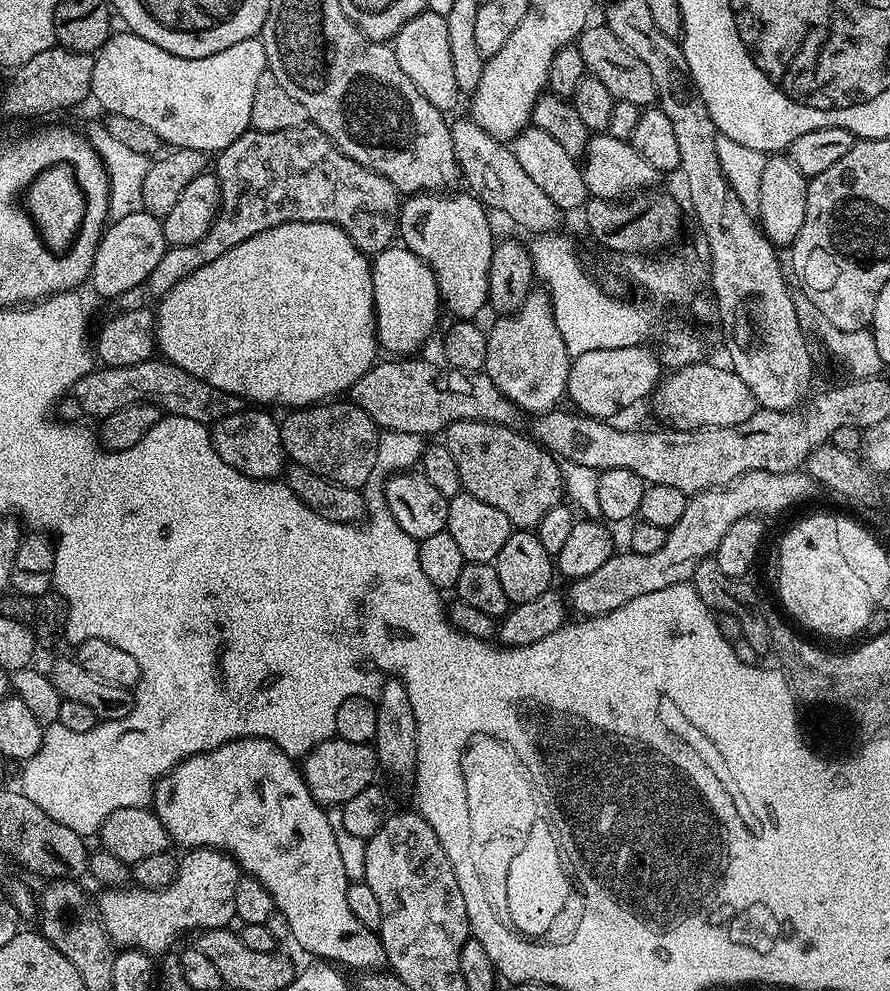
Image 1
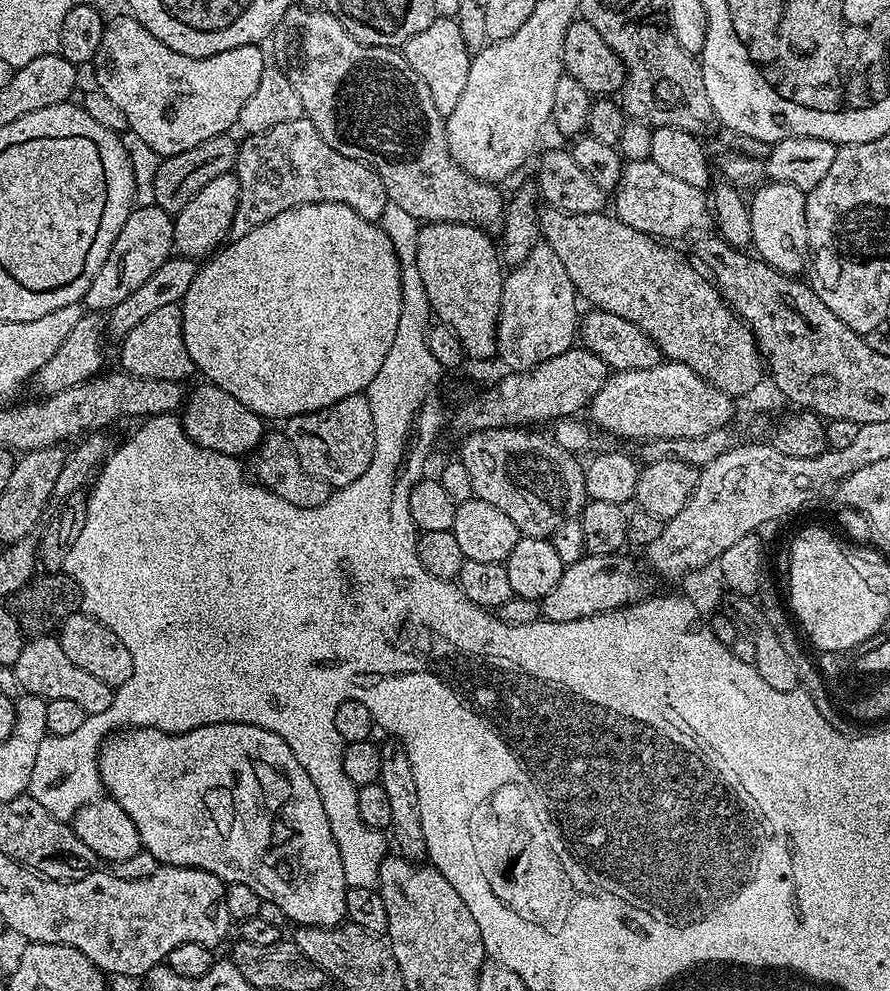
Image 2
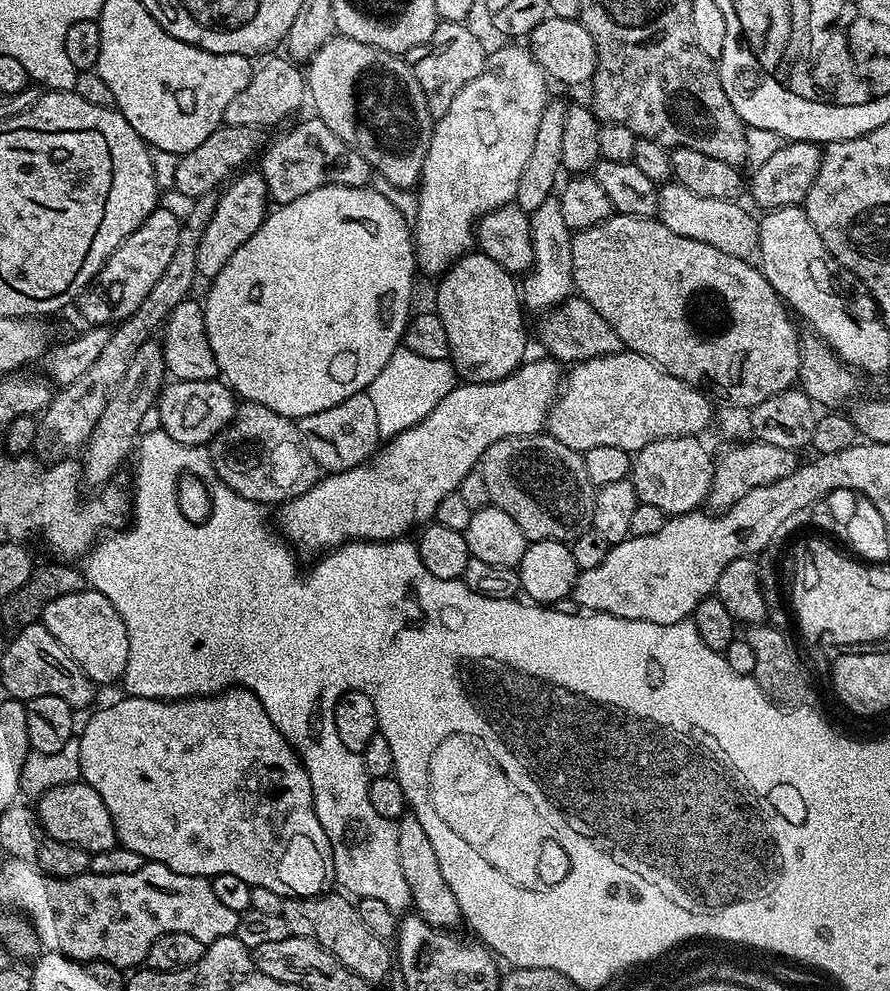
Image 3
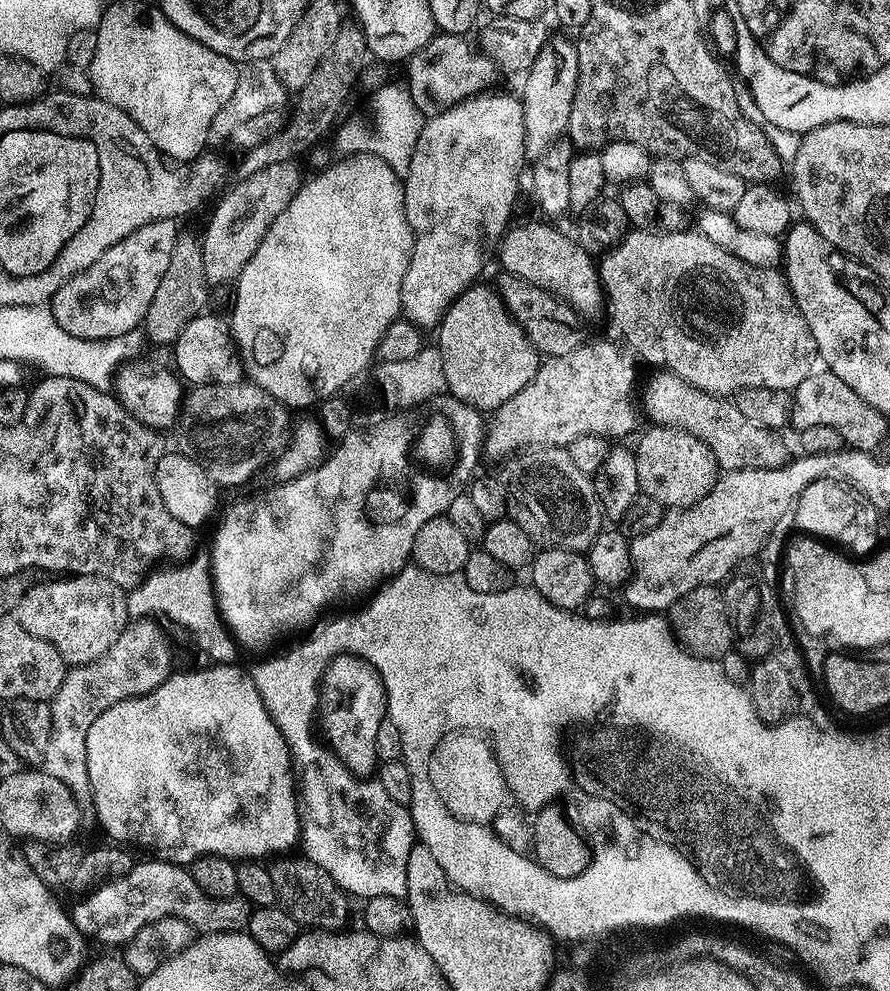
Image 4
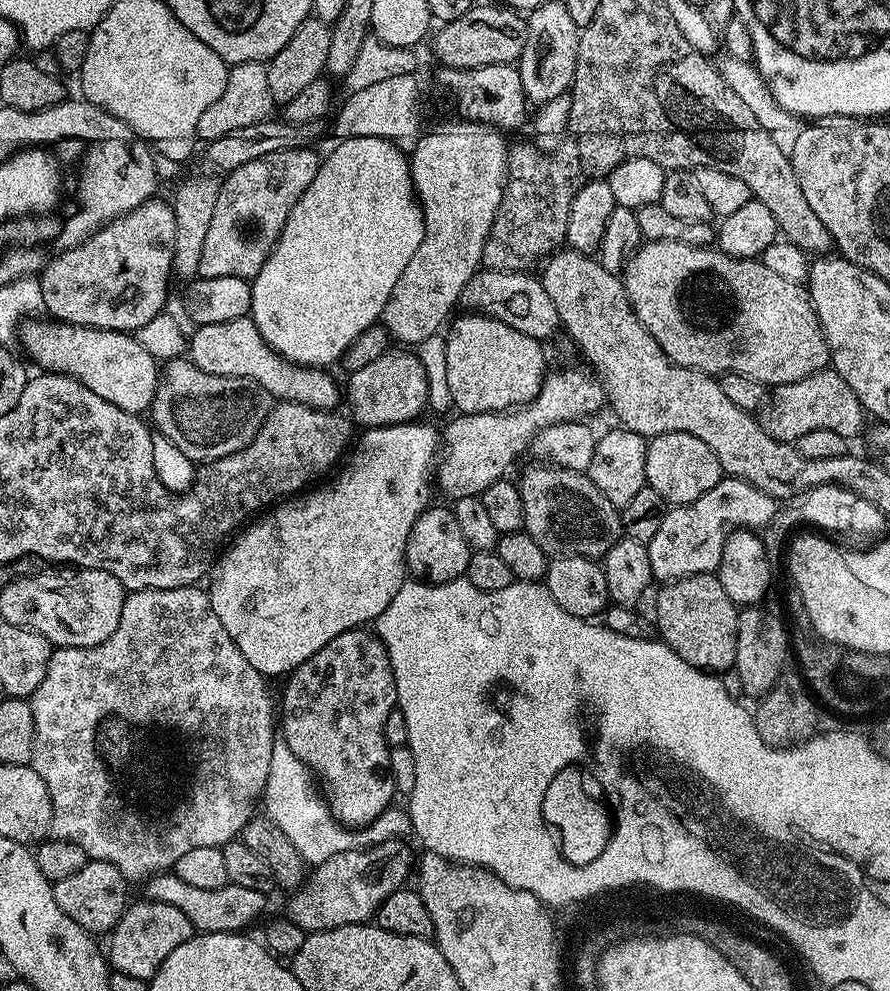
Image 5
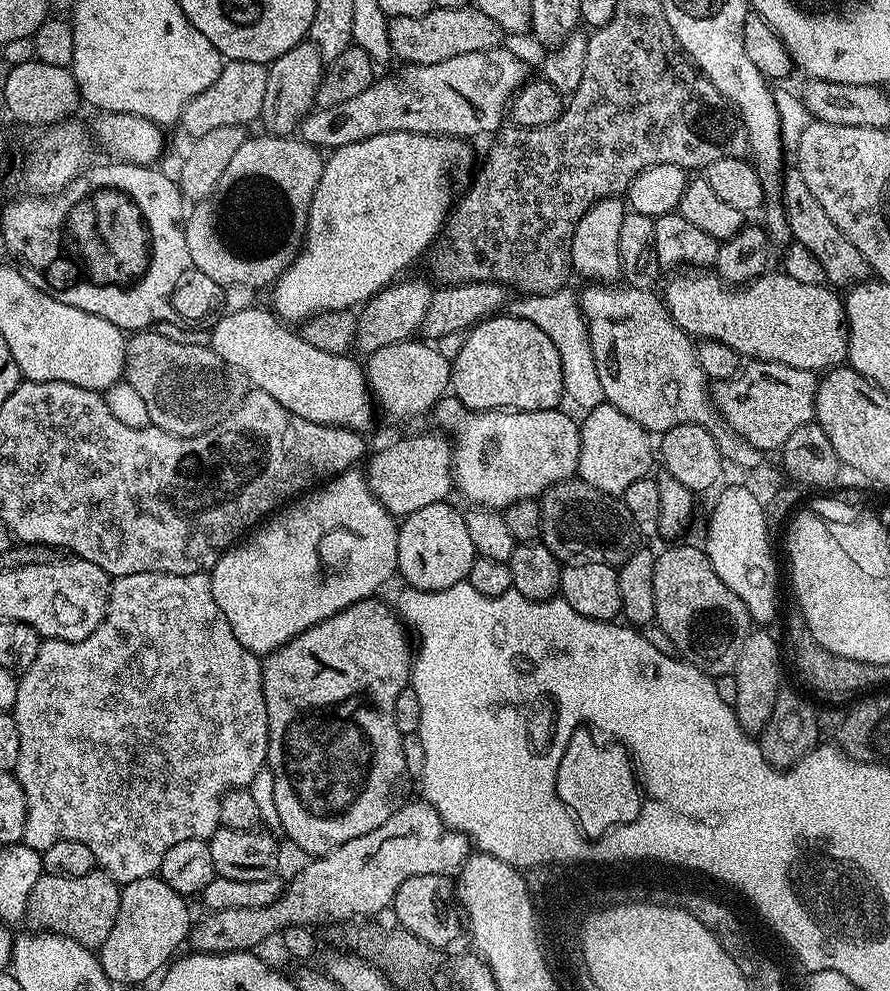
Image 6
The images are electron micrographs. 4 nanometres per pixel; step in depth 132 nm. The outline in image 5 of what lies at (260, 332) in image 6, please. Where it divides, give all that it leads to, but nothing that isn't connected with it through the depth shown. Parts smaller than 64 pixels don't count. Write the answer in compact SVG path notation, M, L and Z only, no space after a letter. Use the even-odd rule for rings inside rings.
M248 316L230 322L201 324L190 336L190 359L206 374L246 376L262 386L277 401L292 400L295 404L309 404L311 408L332 410L342 400L342 388L336 385L331 371L322 368L303 368L284 360L258 334L256 324Z

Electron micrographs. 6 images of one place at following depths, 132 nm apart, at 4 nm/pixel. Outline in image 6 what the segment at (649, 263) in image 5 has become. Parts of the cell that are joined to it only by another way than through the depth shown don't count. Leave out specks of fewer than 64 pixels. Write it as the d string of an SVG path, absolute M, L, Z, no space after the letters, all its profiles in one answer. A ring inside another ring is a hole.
M680 270L665 286L662 303L668 311L669 319L689 338L717 340L749 361L776 362L814 373L843 365L848 355L848 330L841 297L836 297L832 293L835 291L824 284L806 286L790 278L782 270L771 272L757 277L749 284L736 287L725 284L719 276L708 270Z

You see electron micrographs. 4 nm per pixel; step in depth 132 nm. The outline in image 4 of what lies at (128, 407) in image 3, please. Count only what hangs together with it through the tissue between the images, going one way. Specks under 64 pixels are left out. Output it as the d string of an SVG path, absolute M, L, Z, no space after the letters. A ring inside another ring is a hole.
M177 235L174 250L170 254L170 266L166 266L166 274L162 274L162 282L158 282L158 290L150 302L150 310L146 310L142 325L147 336L147 343L175 345L178 334L194 317L201 315L208 304L210 285L206 278L206 262L202 262L202 244L199 239Z

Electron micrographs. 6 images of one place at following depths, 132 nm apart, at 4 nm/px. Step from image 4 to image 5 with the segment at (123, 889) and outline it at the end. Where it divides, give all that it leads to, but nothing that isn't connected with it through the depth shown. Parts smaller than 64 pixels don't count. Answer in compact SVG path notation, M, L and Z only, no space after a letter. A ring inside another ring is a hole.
M174 874L149 876L143 885L143 895L154 902L166 902L166 906L178 906L186 918L190 918L193 929L197 933L206 932L239 932L243 933L247 924L252 924L264 912L269 897L258 890L249 890L247 886L234 883L222 885L218 890L202 890L198 886L190 886L182 882Z

